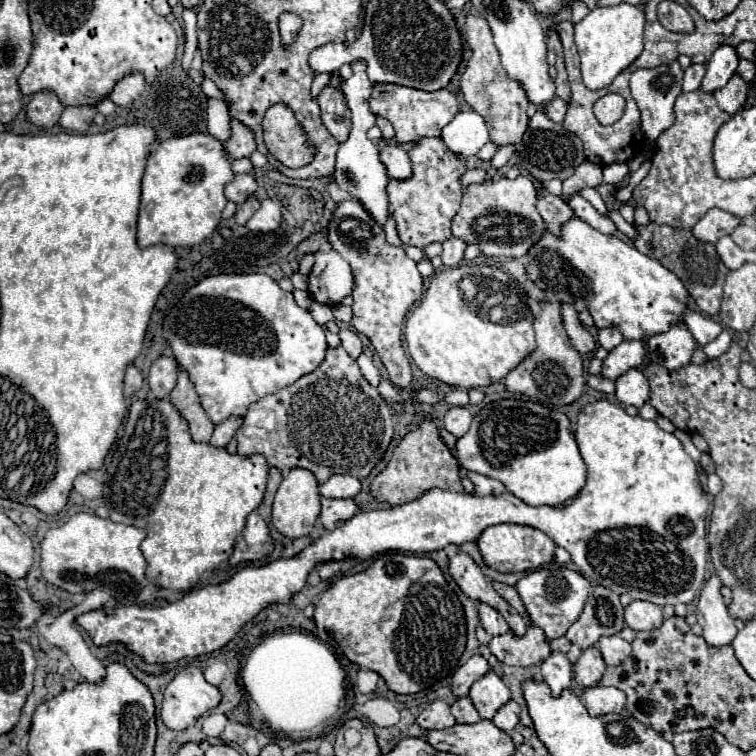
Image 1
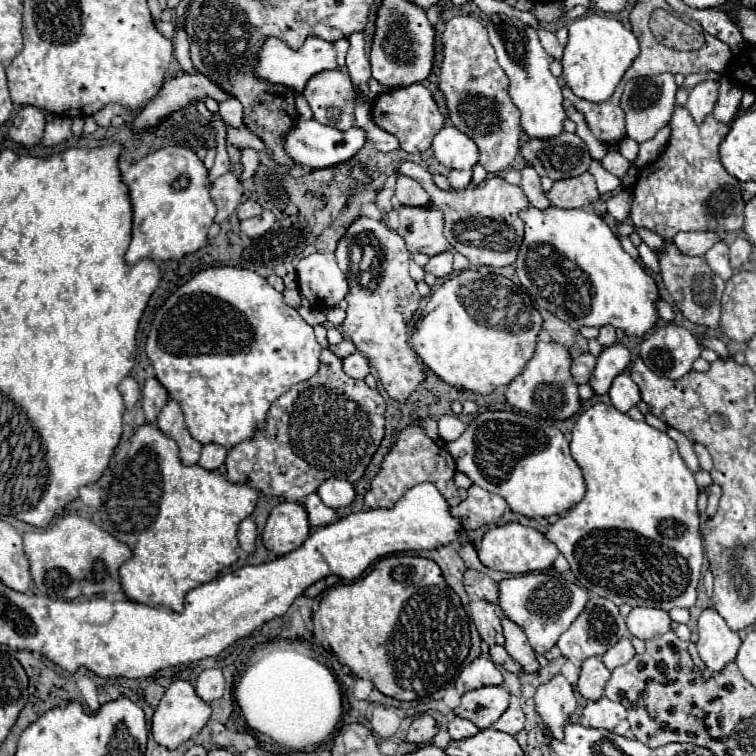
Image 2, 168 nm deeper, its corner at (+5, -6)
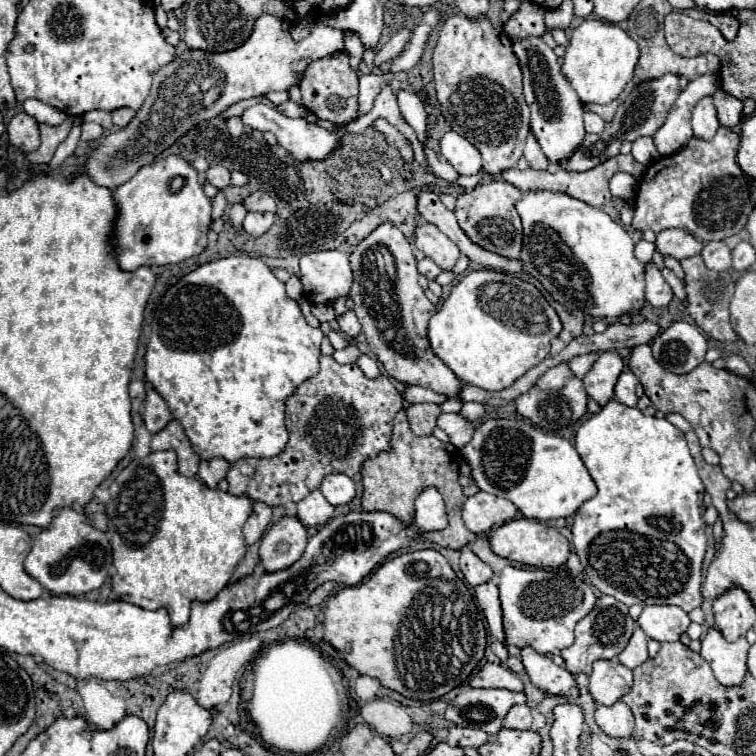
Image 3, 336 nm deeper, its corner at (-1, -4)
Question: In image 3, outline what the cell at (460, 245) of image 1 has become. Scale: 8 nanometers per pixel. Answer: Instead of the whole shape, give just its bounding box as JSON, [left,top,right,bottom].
[418,258,442,280]

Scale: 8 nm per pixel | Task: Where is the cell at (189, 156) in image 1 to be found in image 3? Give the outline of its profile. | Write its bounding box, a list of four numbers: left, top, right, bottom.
[114,156,212,272]

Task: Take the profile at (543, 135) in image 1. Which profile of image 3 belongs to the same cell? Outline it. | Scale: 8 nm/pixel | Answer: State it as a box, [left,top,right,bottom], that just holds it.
[558,74,680,172]

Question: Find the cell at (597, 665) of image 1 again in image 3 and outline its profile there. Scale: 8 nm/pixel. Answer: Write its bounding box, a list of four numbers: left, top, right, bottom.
[588,658,632,706]

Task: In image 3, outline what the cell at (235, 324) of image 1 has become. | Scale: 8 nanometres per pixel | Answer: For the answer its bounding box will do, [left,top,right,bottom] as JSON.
[146,256,324,464]

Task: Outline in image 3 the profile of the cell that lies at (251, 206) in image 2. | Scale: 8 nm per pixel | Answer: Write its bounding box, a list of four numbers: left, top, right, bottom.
[244,192,276,212]

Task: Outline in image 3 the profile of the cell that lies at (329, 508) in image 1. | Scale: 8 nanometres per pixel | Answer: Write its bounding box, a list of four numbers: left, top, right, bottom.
[296,490,334,526]

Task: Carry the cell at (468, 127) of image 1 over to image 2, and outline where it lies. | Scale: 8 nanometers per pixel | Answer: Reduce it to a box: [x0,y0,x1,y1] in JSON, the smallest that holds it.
[432,126,478,170]

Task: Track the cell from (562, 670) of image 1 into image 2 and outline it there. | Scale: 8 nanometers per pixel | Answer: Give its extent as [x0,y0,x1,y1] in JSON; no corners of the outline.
[534,676,576,738]

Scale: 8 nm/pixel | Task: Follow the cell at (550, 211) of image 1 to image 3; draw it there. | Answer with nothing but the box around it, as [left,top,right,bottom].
[524,132,548,170]

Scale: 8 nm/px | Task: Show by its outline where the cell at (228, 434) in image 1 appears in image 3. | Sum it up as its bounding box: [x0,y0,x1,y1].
[198,458,230,488]

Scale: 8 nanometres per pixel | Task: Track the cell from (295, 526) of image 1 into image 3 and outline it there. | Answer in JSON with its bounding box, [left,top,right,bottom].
[260,516,308,572]

